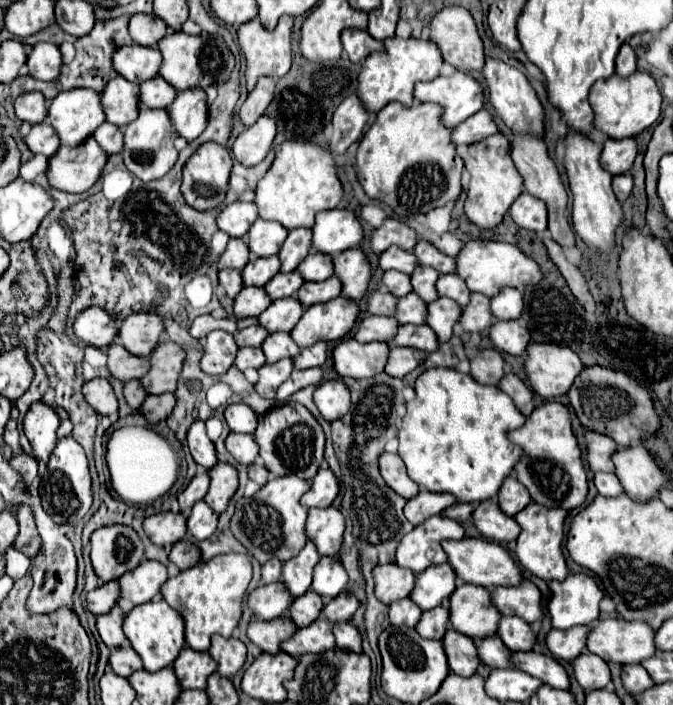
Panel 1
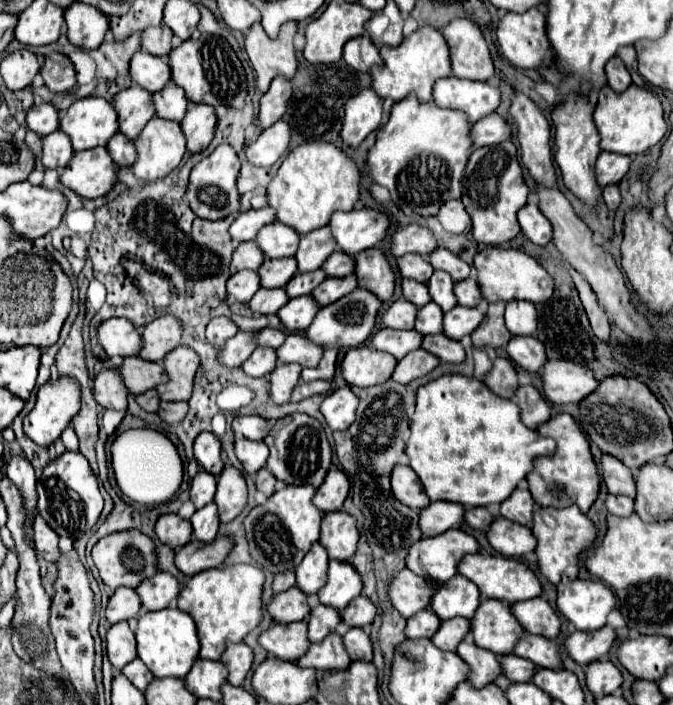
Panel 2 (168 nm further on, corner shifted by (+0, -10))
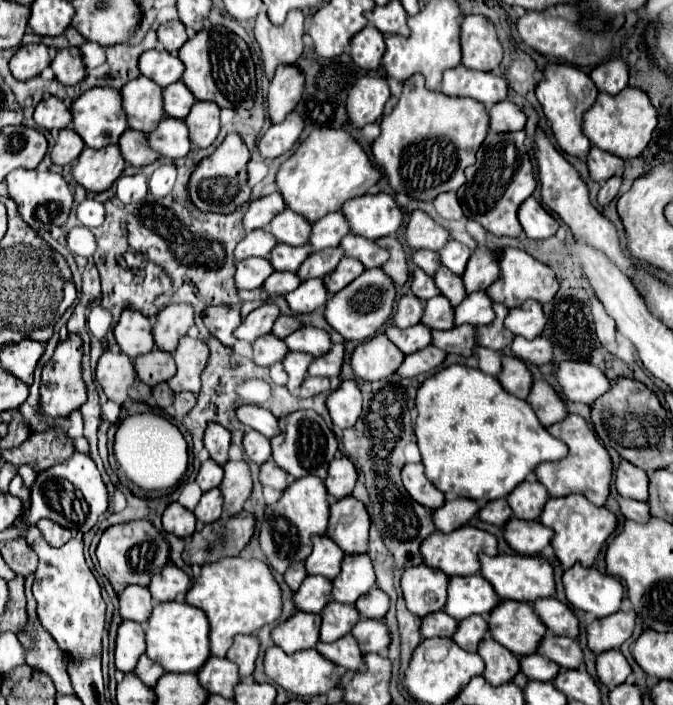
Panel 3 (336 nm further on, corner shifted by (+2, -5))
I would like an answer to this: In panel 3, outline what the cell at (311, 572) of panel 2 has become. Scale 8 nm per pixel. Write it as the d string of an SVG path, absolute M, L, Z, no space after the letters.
M314 536L312 544L314 544L314 550L304 560L306 572L310 576L320 574L328 580L334 580L336 574L340 572L340 562L344 558L344 552L338 546L334 546L334 542L328 536Z

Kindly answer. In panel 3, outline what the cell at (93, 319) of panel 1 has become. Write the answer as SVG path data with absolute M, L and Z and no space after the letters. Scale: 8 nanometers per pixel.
M124 310L120 322L114 328L116 344L124 354L130 358L142 356L154 348L152 340L152 326L146 316L136 310Z

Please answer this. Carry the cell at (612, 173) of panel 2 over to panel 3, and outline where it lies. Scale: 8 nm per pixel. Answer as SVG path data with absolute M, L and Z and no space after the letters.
M592 146L590 148L590 154L588 154L588 170L590 170L590 178L594 182L606 182L608 178L612 178L618 168L624 166L624 160L610 154L610 152L604 152L602 148L598 146Z

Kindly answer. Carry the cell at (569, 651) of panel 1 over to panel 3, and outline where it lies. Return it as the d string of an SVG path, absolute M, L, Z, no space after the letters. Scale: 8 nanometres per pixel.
M616 612L610 618L594 620L592 624L586 626L588 648L594 654L620 648L622 642L630 638L634 630L634 620L636 620L634 612Z

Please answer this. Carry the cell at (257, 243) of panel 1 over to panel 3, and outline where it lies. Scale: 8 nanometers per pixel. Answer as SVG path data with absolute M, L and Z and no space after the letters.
M282 210L282 214L278 214L270 226L266 226L266 230L282 244L290 244L290 246L302 246L308 242L310 236L310 222L306 222L306 218L294 214L292 210Z

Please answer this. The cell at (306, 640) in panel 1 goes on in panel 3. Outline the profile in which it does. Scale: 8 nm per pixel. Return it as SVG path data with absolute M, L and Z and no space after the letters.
M346 634L346 636L342 636L342 638L338 638L336 642L330 642L330 644L318 642L316 650L324 658L334 662L336 666L342 666L346 670L362 672L366 668L364 660L362 660L362 652L360 652L360 648L358 648L358 644L356 644L352 634Z

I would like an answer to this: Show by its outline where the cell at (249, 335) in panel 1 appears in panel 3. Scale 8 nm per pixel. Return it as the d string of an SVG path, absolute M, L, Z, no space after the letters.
M278 316L278 320L274 322L274 328L272 328L272 334L276 338L286 338L288 334L292 334L298 328L300 328L300 322L294 316Z

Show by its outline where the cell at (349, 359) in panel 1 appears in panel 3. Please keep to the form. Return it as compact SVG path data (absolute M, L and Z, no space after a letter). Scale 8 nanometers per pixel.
M376 334L354 348L350 366L362 380L382 380L394 374L402 360L404 354L384 334Z

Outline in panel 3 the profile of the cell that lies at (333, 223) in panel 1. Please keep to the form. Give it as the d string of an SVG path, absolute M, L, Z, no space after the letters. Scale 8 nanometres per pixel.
M364 194L342 204L340 212L350 224L350 232L368 240L394 234L402 226L402 212L390 194Z

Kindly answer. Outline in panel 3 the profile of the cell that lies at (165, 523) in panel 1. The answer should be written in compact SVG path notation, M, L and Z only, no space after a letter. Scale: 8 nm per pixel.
M172 502L162 514L162 526L164 526L164 532L170 532L178 538L188 538L194 532L196 518L190 510L180 506L178 502Z

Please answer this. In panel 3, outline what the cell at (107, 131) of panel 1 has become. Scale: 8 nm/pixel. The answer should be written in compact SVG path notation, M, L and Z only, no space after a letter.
M126 130L118 142L122 158L126 160L128 166L146 166L158 158L154 150L148 148L146 134L136 132L136 130Z

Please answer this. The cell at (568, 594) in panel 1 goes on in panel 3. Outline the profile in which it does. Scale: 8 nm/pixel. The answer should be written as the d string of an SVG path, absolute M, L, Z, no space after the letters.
M574 564L564 572L562 584L570 606L582 612L590 612L596 618L606 618L618 612L624 596L620 580L580 564Z

